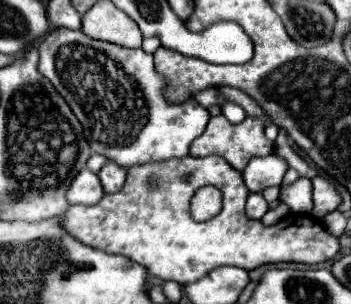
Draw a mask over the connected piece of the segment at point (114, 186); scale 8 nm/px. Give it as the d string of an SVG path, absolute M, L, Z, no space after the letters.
M108 161L100 173L98 173L100 181L102 181L102 187L106 193L118 193L122 187L124 187L124 181L126 181L126 169Z

